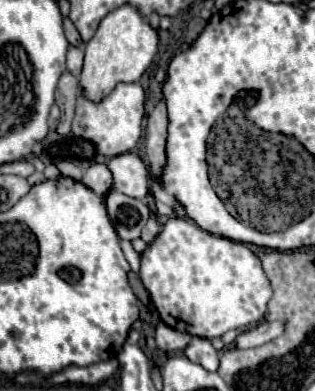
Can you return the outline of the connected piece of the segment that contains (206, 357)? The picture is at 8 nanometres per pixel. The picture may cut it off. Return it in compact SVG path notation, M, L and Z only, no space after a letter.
M193 337L191 343L185 349L185 355L193 361L203 365L207 371L217 371L219 369L219 353L213 349L209 339Z

